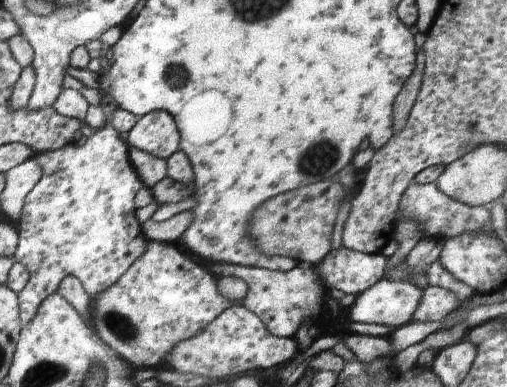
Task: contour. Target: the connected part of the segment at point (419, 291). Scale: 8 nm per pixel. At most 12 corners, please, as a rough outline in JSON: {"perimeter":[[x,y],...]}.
{"perimeter":[[380,279],[357,295],[354,322],[412,321],[425,288]]}

